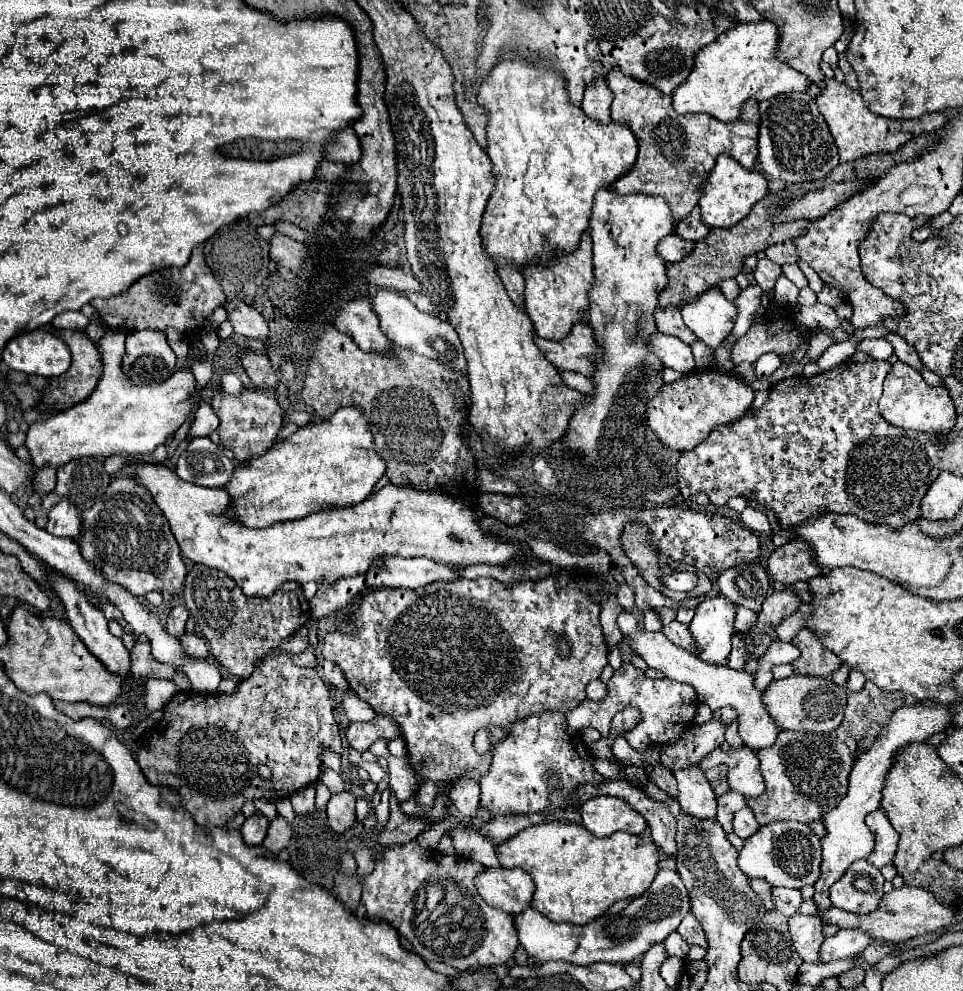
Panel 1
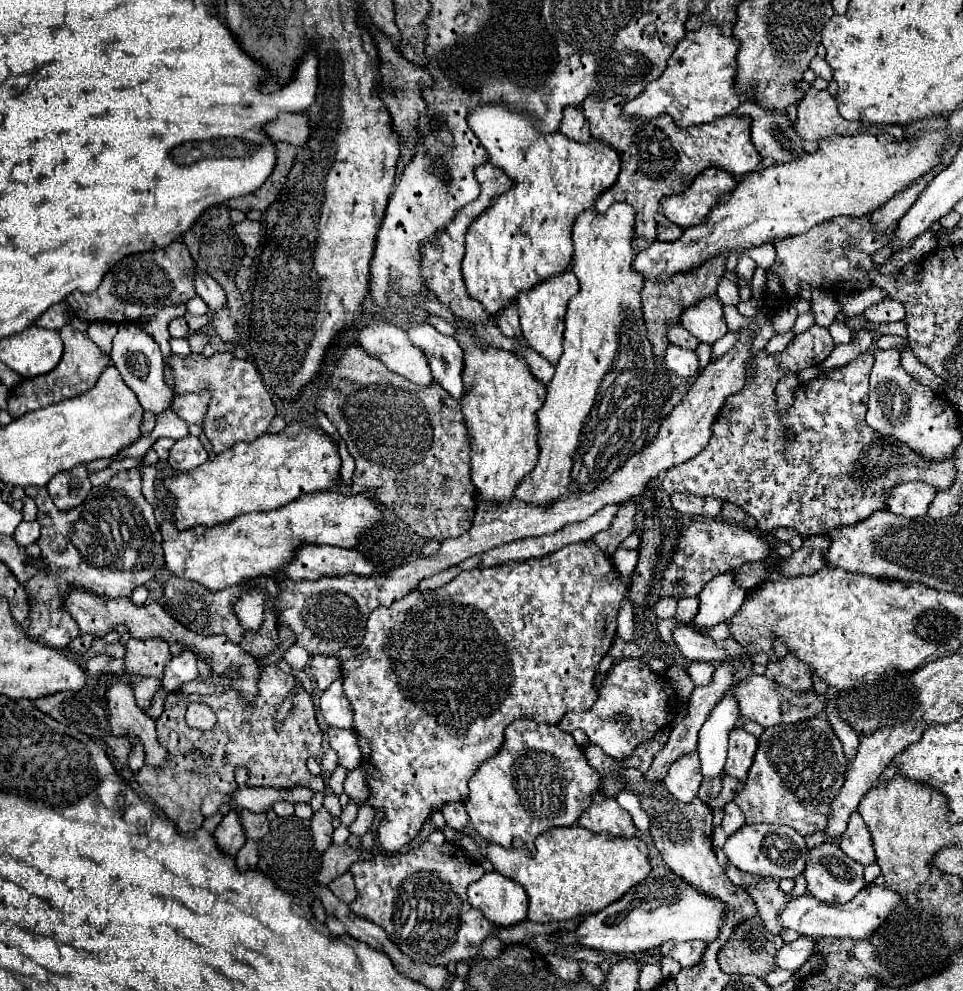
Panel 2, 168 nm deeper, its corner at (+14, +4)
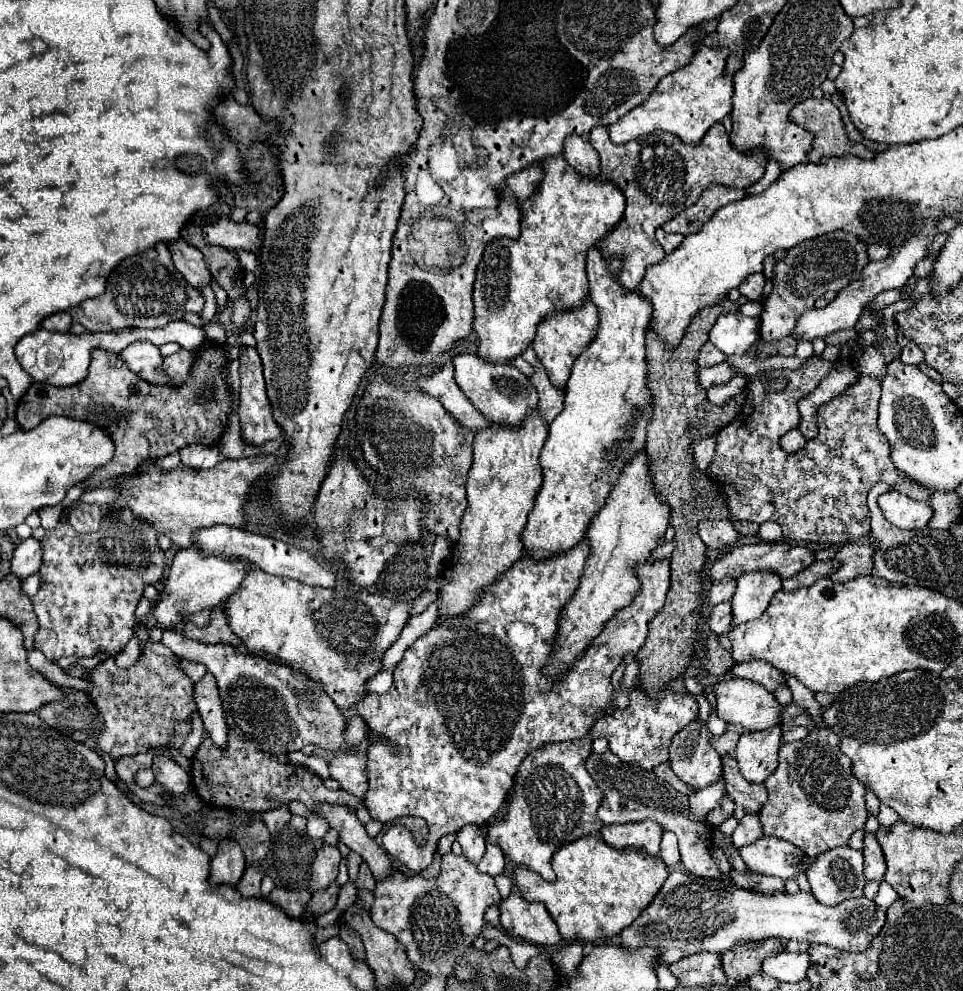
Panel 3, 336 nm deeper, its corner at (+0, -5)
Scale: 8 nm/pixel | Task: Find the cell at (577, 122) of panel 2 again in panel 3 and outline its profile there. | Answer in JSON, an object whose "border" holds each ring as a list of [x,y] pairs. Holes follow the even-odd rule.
{"border":[[[579,135],[567,137],[563,145],[563,157],[581,177],[585,179],[599,177],[599,155],[595,155],[587,137]]]}

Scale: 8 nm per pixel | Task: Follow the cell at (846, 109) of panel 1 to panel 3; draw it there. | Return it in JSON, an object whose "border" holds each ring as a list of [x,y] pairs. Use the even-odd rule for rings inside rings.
{"border":[[[811,97],[797,103],[789,119],[799,127],[813,133],[813,149],[809,151],[811,163],[821,163],[823,157],[845,157],[851,149],[839,109],[829,99]]]}

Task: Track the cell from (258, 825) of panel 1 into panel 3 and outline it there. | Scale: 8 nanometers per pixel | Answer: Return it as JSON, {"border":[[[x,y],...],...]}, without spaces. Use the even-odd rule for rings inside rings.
{"border":[[[223,839],[217,845],[217,855],[211,861],[209,871],[209,883],[211,885],[235,885],[245,871],[245,857],[241,847],[231,841]]]}

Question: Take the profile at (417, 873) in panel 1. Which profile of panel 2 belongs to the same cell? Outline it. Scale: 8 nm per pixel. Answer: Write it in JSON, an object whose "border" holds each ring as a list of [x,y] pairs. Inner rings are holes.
{"border":[[[423,842],[419,848],[413,848],[407,854],[377,854],[369,862],[353,864],[351,872],[357,888],[357,898],[349,904],[351,912],[381,926],[391,942],[417,962],[447,966],[449,962],[477,958],[483,940],[495,936],[501,930],[501,926],[487,920],[481,910],[469,904],[465,888],[471,882],[477,882],[485,870],[475,860],[469,860],[465,852],[455,844],[445,842],[441,846],[433,846],[429,842]]]}

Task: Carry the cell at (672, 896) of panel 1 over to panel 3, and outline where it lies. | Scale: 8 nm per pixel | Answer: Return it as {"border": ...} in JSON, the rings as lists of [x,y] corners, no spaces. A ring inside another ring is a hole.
{"border":[[[673,871],[669,873],[667,881],[663,883],[659,895],[651,901],[651,905],[627,927],[621,931],[621,943],[625,947],[639,947],[639,945],[653,945],[661,947],[661,963],[673,965],[683,957],[709,951],[709,953],[723,953],[731,949],[737,941],[763,941],[769,937],[777,939],[805,939],[809,943],[823,943],[847,953],[861,953],[869,947],[871,939],[881,931],[885,923],[885,909],[877,907],[871,899],[847,899],[839,905],[827,907],[821,905],[811,893],[755,893],[749,889],[735,887],[731,881],[723,879],[703,879],[697,875]]]}

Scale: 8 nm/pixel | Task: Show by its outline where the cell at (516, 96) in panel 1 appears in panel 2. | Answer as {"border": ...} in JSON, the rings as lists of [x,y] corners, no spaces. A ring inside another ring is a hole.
{"border":[[[497,102],[497,104],[479,104],[477,108],[473,108],[473,110],[469,112],[467,122],[469,122],[469,128],[475,132],[475,136],[479,138],[479,142],[483,144],[483,148],[487,150],[489,162],[491,162],[493,166],[503,168],[503,172],[513,180],[511,190],[507,190],[505,194],[497,196],[497,198],[493,200],[493,204],[491,204],[483,214],[479,214],[479,216],[471,222],[471,226],[467,228],[467,234],[465,234],[465,258],[463,258],[463,280],[465,280],[465,286],[467,286],[467,290],[469,290],[469,296],[479,298],[479,302],[485,306],[485,310],[487,310],[489,314],[497,314],[503,306],[507,306],[511,300],[515,300],[521,290],[529,290],[529,288],[533,288],[537,282],[541,282],[541,280],[545,280],[545,278],[551,278],[551,276],[561,274],[563,270],[567,270],[567,266],[571,264],[571,256],[573,256],[573,240],[571,240],[573,222],[575,222],[575,218],[577,218],[583,210],[593,208],[593,202],[595,202],[597,194],[601,194],[601,190],[613,186],[613,182],[617,180],[619,170],[621,170],[621,158],[619,158],[619,154],[617,154],[609,144],[605,144],[603,140],[601,140],[601,142],[599,142],[599,140],[577,142],[577,140],[567,138],[567,136],[565,136],[563,132],[559,132],[559,130],[557,130],[557,132],[543,132],[543,130],[539,130],[539,120],[537,120],[533,114],[527,114],[525,110],[515,110],[515,108],[511,110],[511,108],[509,108],[507,104],[503,104],[503,102]]]}

